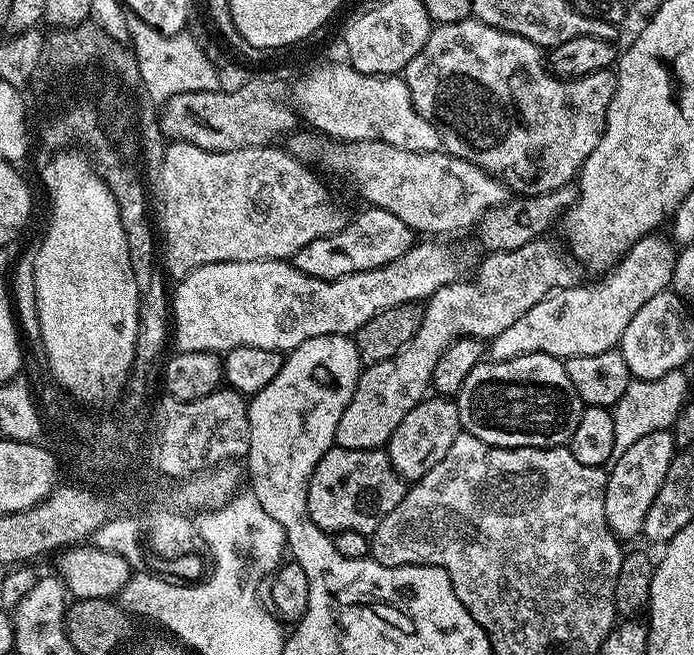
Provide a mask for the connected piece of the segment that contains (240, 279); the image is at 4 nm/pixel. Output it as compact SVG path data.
M420 242L413 243L412 249L406 254L402 254L402 258L398 258L386 266L378 266L374 270L366 270L365 272L355 272L352 276L343 276L337 280L314 278L310 274L298 270L295 263L288 260L255 260L254 262L218 262L217 264L207 264L201 268L195 268L195 270L183 277L177 283L180 285L176 288L176 297L175 294L171 297L170 312L174 317L174 342L176 338L177 344L175 347L182 352L214 352L223 354L230 351L231 348L237 348L238 346L258 346L266 350L274 350L281 354L287 354L293 348L298 347L299 344L306 342L310 338L354 334L363 324L370 322L370 318L374 318L374 314L378 314L382 310L390 310L390 306L427 301L428 297L432 296L442 286L452 284L464 275L464 256L462 253L455 252L448 244L420 244Z

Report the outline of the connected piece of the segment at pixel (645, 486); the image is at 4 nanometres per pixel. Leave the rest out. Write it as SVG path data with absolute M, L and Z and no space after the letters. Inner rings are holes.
M671 431L655 432L646 434L646 438L638 438L638 442L634 442L634 446L630 446L630 450L611 465L612 472L610 468L606 482L606 522L621 541L627 542L631 536L639 537L643 533L646 514L677 451Z

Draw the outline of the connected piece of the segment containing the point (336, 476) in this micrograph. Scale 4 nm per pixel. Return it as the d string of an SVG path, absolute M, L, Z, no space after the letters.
M333 446L320 461L318 466L314 466L314 474L308 483L308 513L312 521L329 534L337 532L363 532L371 534L376 531L376 527L402 502L406 491L405 481L394 470L390 462L387 451L371 448L370 450L350 450Z

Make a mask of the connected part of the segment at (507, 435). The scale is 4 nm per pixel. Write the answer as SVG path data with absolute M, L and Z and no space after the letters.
M541 352L538 354L526 354L518 358L510 358L509 360L493 360L488 358L479 364L475 364L470 370L470 374L466 374L466 382L462 382L462 386L454 399L460 411L461 429L469 432L474 438L486 442L492 448L558 448L567 445L571 441L574 430L578 430L578 422L582 418L586 407L578 398L578 390L574 390L574 382L570 382L563 363L557 357L550 354L542 354Z

